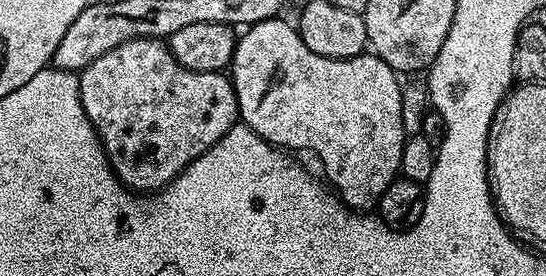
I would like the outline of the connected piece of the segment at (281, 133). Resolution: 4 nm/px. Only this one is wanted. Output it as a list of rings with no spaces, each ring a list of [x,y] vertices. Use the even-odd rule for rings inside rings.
[[[284,18],[250,25],[235,42],[229,79],[235,87],[239,103],[239,120],[280,150],[308,148],[319,155],[327,171],[330,187],[348,208],[371,210],[378,205],[381,194],[400,175],[405,133],[402,124],[400,77],[381,57],[374,54],[354,56],[348,60],[325,58],[313,54],[301,42],[299,29]]]

